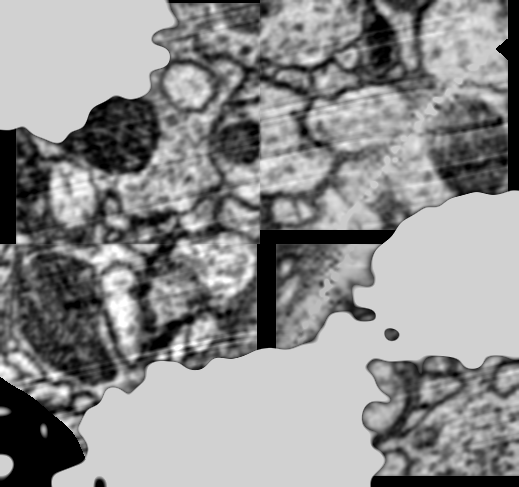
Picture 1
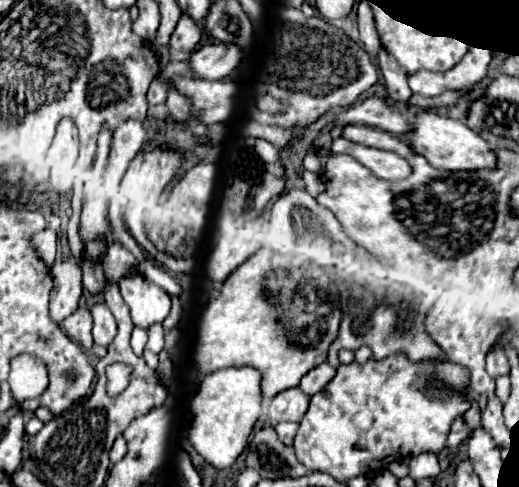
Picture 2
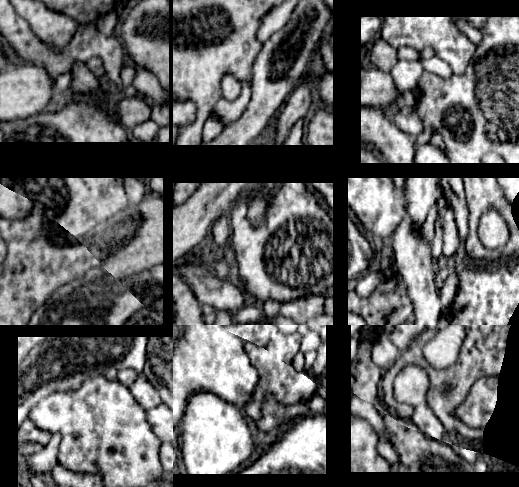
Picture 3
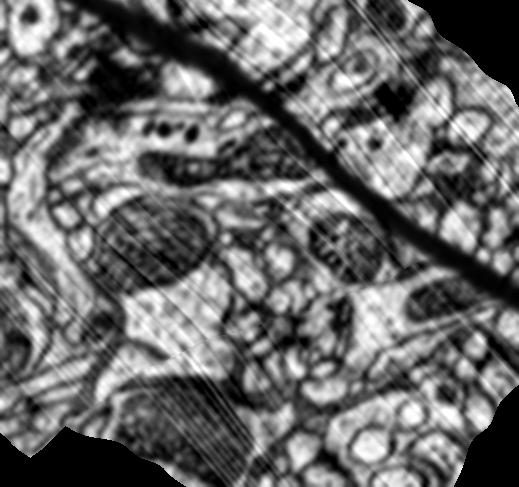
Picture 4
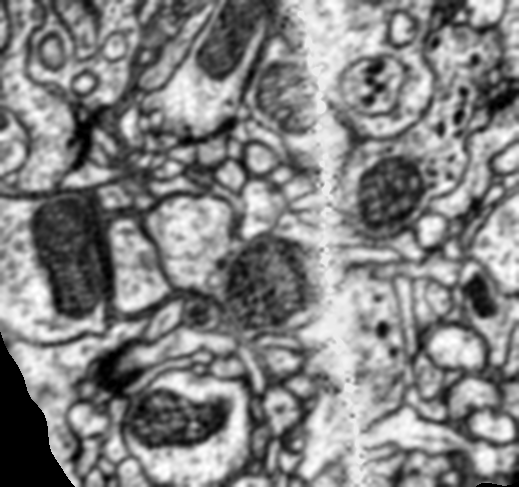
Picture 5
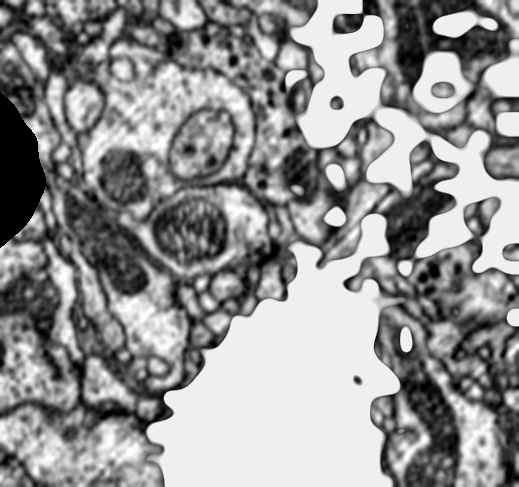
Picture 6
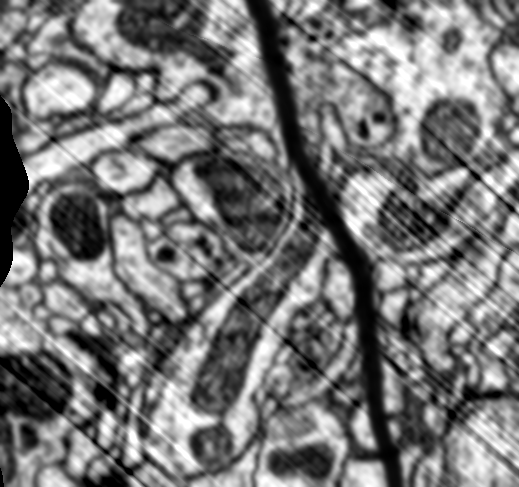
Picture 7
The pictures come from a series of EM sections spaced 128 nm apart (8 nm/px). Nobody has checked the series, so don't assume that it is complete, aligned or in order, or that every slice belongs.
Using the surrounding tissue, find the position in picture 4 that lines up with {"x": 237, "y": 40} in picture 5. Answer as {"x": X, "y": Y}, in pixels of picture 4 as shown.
{"x": 441, "y": 288}

